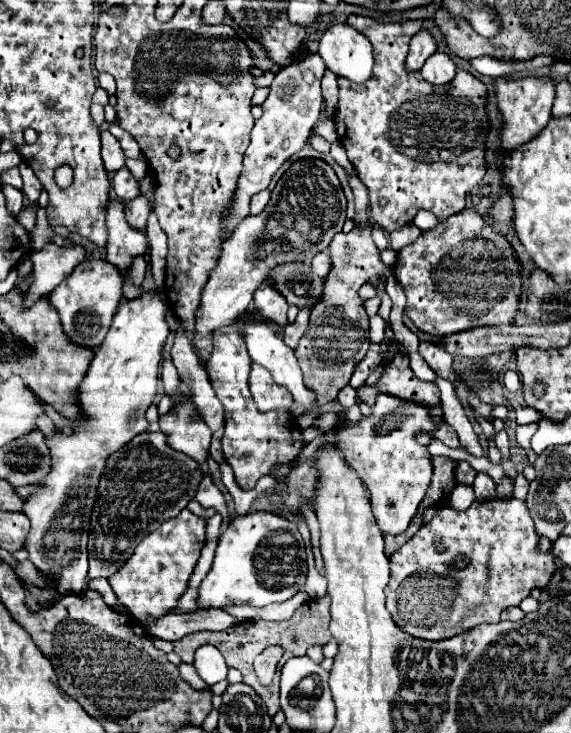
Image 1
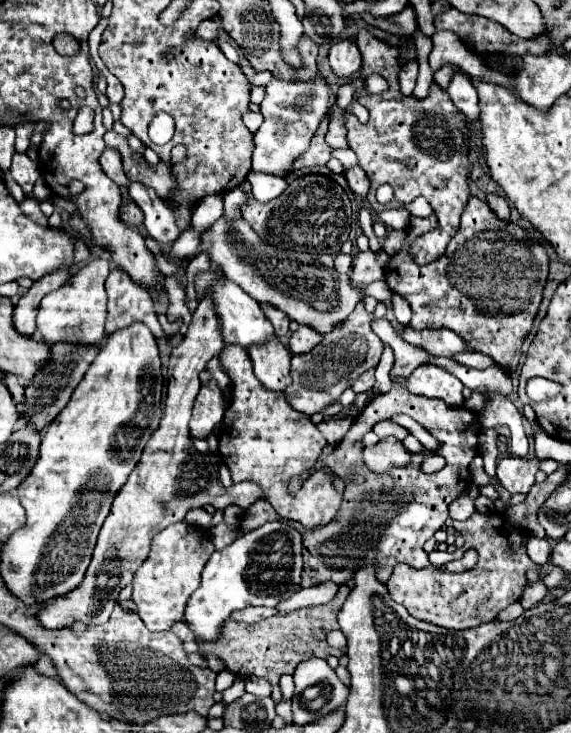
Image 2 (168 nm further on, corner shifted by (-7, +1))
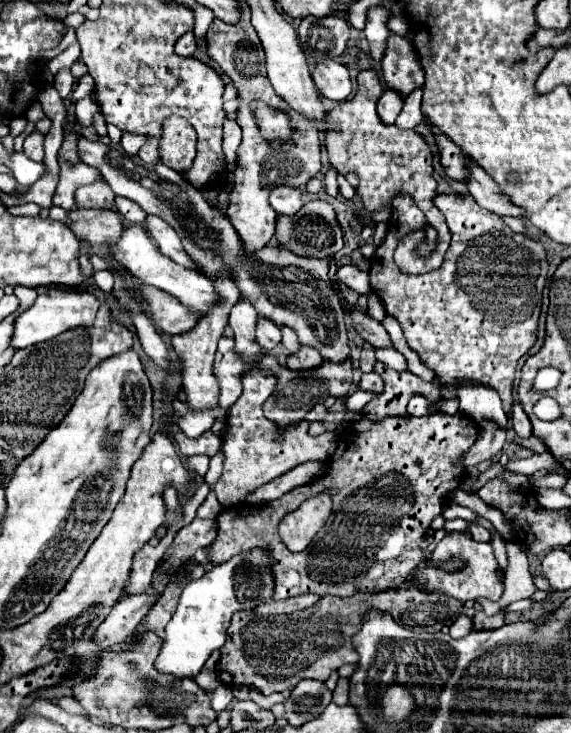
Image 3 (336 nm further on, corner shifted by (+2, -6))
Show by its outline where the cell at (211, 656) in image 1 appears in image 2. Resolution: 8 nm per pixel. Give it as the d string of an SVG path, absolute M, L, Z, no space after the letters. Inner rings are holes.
M223 669L223 671L219 671L217 673L217 683L215 683L215 689L217 691L225 691L229 685L233 685L233 681L235 681L237 677L233 675L233 673L229 673L227 669Z

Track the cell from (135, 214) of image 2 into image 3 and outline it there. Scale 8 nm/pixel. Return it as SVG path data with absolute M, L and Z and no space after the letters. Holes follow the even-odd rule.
M72 210L68 212L66 224L70 230L93 248L93 254L108 259L107 246L116 242L122 234L122 218L112 210Z

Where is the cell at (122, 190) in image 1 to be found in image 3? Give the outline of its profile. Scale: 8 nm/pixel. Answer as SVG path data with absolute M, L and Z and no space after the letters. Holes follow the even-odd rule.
M148 216L146 220L146 230L148 234L156 240L156 246L160 248L162 254L166 254L168 258L172 258L174 262L190 268L190 270L198 270L204 274L204 270L200 266L196 266L190 256L186 254L186 250L182 248L182 242L178 238L178 234L174 232L174 228L170 228L162 218L158 216Z

